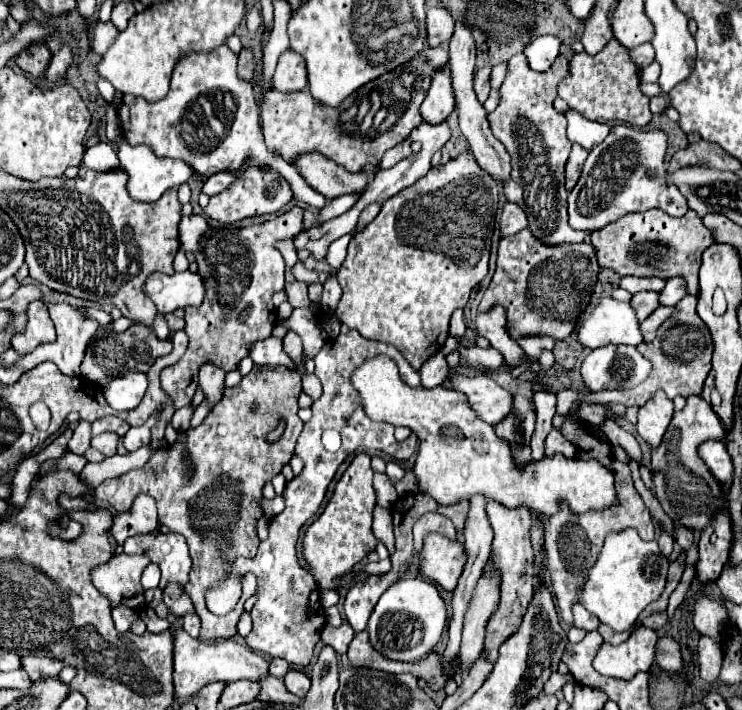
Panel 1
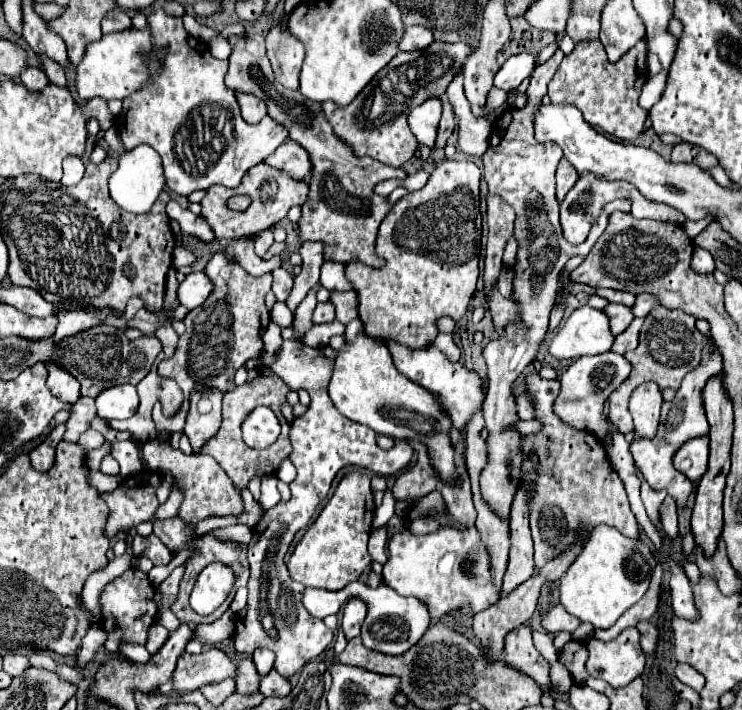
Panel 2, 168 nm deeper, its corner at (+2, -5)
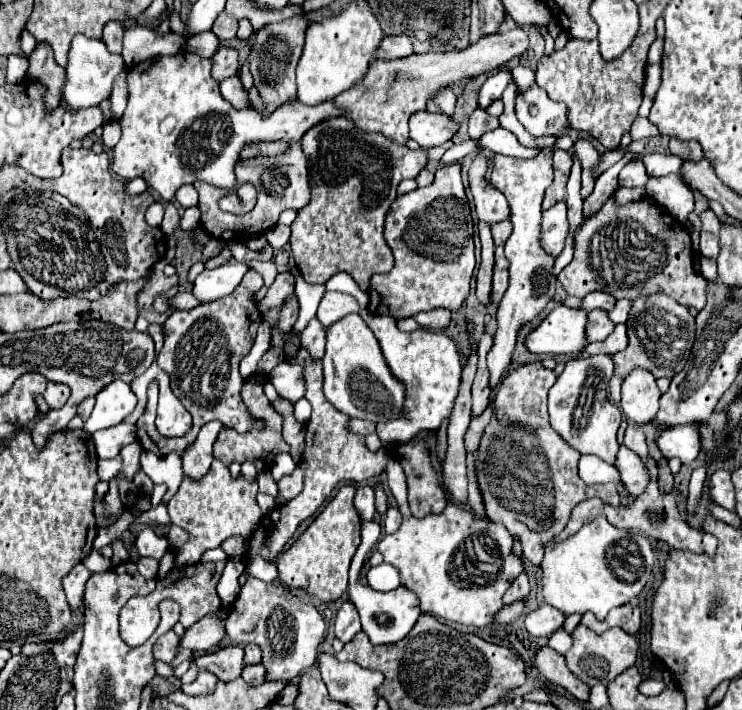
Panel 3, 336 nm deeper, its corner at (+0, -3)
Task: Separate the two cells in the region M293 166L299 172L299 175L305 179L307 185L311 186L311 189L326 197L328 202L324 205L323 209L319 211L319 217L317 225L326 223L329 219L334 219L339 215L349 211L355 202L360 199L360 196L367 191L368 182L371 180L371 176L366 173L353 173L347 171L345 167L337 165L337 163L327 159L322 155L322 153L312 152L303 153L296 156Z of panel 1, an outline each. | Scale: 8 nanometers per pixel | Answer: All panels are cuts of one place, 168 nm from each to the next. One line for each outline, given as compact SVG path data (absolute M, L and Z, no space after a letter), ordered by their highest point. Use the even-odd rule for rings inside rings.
M317 152L296 156L293 166L307 185L327 200L360 192L371 180L370 175L347 171L345 167L337 165Z
M368 185L364 187L360 192L351 193L348 195L341 195L338 198L329 200L326 202L326 205L324 205L323 209L320 209L319 211L319 217L317 221L317 225L321 225L322 223L326 223L329 221L329 219L334 219L335 217L338 217L339 215L342 215L343 213L349 211L353 205L355 205L355 202L360 199L360 196L367 191Z

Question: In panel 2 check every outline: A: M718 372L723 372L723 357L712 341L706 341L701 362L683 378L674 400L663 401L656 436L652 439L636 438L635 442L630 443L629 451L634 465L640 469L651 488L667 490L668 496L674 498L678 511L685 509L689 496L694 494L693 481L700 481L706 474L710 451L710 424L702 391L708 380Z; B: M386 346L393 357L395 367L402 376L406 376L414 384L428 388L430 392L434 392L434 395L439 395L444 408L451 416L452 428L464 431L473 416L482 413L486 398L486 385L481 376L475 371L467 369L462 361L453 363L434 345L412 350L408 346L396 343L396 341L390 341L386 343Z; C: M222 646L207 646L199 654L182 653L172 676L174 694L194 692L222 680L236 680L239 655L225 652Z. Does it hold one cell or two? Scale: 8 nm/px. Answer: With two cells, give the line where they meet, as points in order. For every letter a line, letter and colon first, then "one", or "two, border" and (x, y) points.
A: two, border (707, 435), (686, 440), (677, 449), (672, 458), (673, 465), (692, 481)
B: one
C: one

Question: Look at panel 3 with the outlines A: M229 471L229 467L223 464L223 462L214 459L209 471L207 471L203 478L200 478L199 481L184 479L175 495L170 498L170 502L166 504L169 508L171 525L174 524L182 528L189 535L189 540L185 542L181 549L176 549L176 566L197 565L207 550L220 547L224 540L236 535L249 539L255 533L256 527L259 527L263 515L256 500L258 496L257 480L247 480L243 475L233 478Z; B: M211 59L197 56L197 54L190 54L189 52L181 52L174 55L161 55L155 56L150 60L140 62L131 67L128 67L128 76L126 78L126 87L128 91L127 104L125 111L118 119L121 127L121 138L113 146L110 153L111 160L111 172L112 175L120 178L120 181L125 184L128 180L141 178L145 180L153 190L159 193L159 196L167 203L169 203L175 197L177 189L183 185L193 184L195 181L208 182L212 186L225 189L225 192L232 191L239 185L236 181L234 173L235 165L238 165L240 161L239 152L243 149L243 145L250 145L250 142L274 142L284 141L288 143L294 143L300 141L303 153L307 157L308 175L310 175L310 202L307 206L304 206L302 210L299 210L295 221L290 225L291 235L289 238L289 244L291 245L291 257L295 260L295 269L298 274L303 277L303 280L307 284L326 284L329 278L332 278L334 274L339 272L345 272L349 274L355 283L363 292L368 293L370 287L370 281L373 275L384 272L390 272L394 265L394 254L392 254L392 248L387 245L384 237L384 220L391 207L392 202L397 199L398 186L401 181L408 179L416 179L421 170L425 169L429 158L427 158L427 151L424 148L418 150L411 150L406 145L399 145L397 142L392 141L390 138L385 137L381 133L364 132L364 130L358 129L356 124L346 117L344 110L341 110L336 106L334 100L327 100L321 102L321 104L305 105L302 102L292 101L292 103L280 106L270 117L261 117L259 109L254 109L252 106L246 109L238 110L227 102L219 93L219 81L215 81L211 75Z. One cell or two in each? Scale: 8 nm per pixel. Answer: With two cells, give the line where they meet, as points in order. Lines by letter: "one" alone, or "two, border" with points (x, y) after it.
A: one
B: two, border (345, 117), (335, 116), (320, 121), (300, 140)

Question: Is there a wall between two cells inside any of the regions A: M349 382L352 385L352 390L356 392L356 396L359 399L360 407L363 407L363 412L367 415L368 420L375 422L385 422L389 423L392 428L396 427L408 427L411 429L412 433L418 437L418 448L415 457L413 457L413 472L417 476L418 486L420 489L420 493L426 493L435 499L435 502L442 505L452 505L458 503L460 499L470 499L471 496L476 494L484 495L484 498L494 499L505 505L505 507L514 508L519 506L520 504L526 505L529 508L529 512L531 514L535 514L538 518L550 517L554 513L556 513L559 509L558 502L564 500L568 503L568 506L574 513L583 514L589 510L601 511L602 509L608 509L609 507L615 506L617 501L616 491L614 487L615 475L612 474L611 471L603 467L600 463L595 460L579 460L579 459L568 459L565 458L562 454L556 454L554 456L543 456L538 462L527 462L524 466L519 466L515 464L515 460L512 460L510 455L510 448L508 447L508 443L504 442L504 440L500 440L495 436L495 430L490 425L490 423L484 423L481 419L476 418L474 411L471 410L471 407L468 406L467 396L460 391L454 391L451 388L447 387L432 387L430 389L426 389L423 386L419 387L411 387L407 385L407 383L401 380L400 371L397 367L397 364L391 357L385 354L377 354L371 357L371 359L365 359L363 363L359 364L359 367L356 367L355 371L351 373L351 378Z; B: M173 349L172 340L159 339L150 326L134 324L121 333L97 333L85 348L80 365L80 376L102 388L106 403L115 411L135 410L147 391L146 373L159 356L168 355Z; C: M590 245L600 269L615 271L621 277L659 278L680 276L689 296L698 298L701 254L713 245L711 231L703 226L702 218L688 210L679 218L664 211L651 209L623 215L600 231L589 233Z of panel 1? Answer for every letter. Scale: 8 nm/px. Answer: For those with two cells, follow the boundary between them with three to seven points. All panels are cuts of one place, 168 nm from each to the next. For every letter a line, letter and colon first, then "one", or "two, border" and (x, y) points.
A: one
B: two, border (145, 373), (142, 371), (127, 372), (122, 376), (113, 378), (102, 388)
C: one

